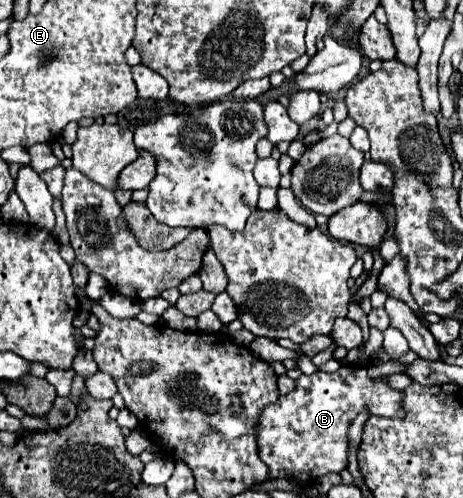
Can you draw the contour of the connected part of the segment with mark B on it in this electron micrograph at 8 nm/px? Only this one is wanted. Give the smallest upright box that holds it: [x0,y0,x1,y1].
[258,363,404,481]

